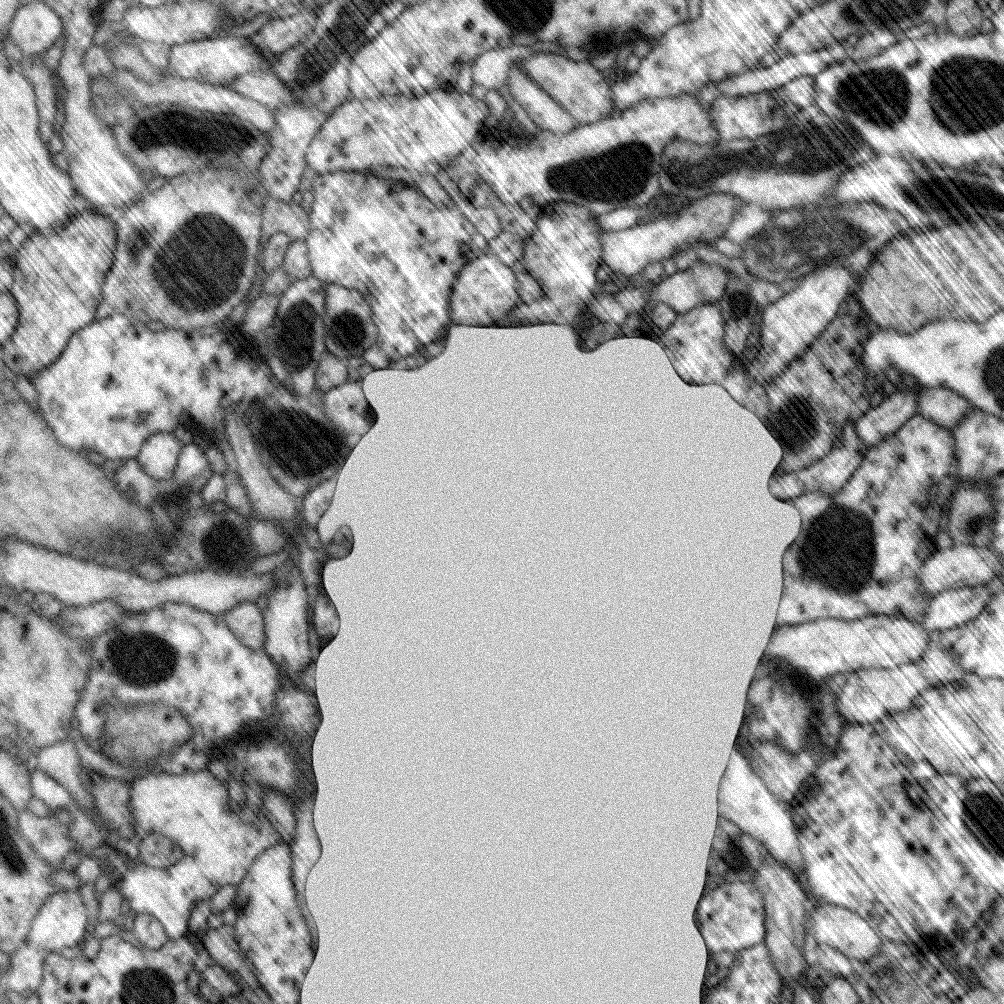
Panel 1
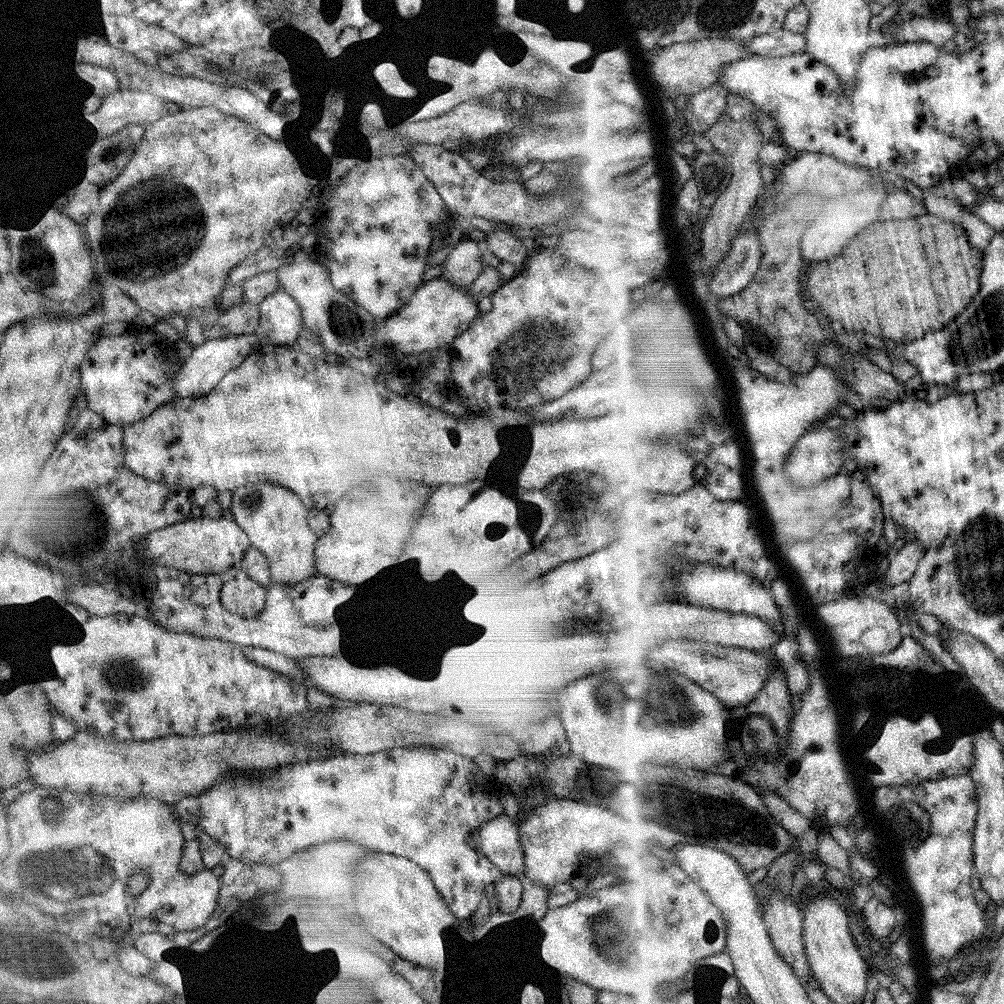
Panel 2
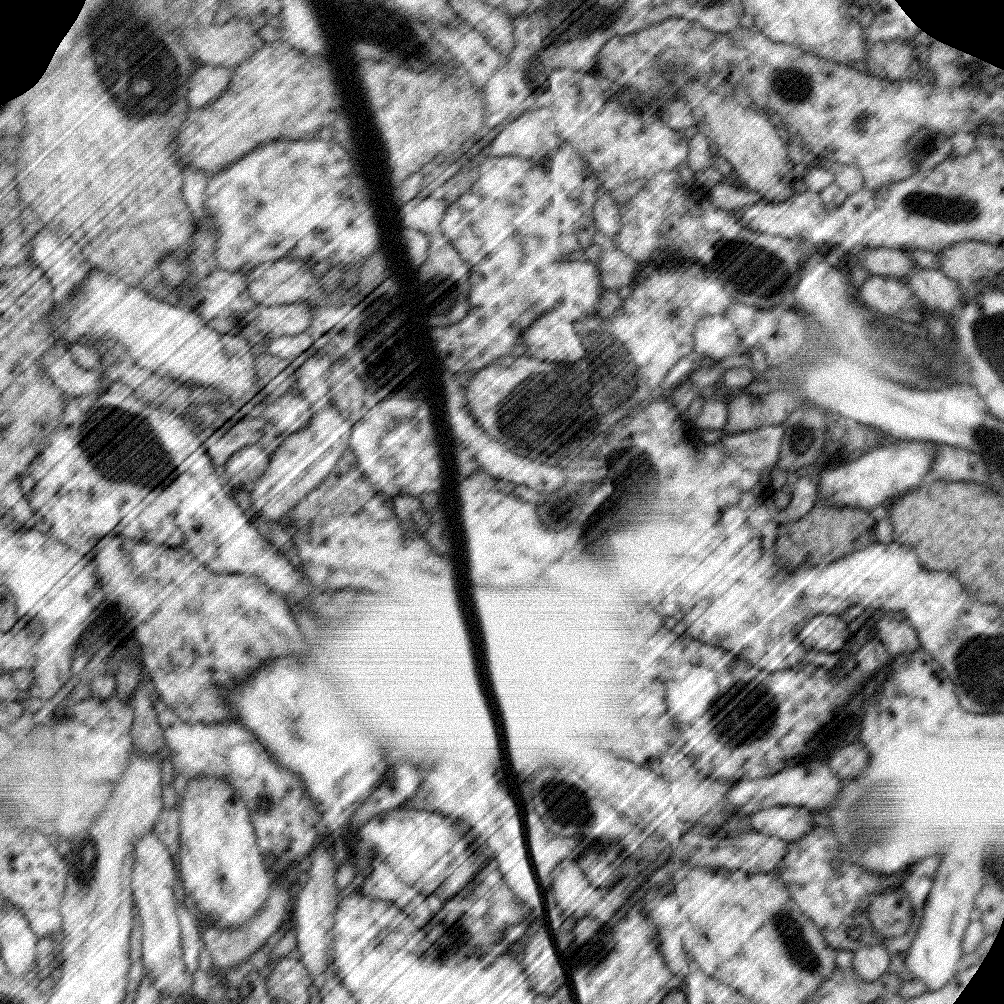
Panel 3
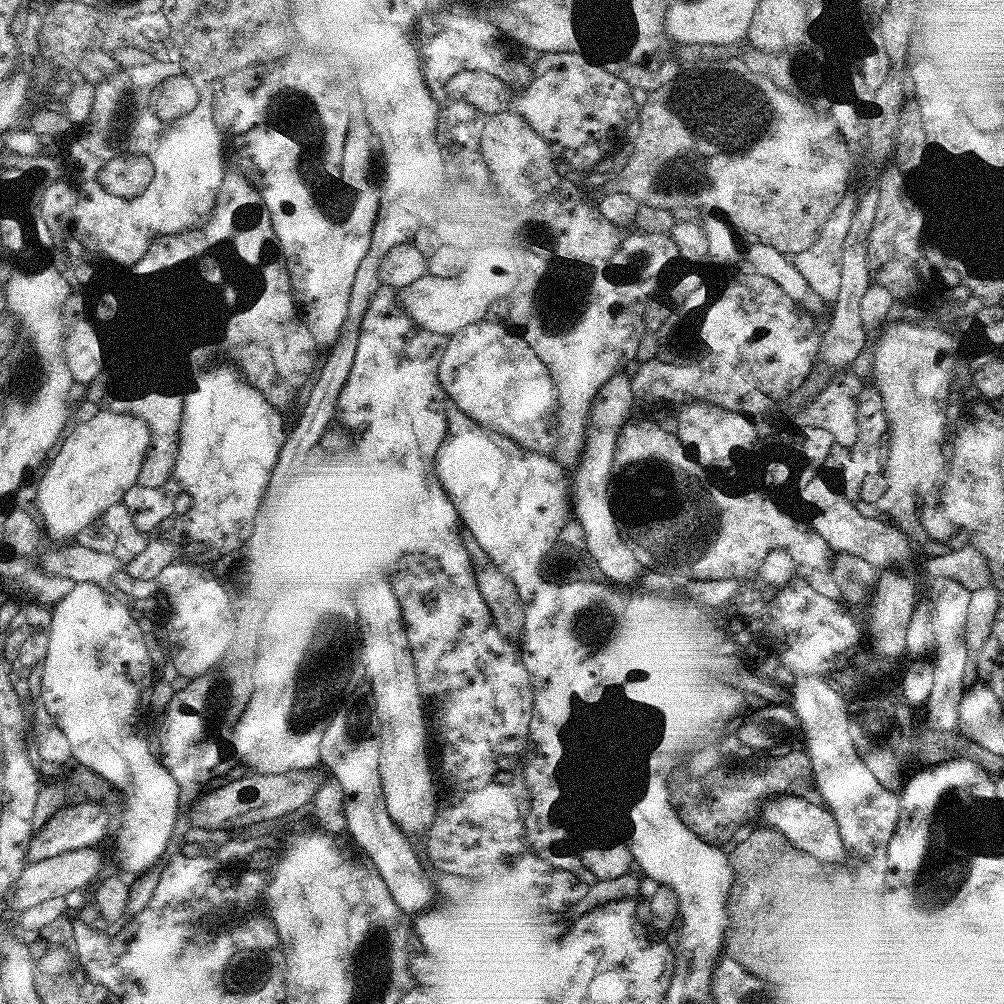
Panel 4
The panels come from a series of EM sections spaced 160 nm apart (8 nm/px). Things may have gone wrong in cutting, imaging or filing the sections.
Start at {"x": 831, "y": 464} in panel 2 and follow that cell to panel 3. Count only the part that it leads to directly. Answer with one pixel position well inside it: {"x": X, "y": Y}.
{"x": 828, "y": 632}

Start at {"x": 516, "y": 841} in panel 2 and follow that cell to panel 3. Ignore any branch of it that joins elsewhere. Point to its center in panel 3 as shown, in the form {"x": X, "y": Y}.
{"x": 316, "y": 908}

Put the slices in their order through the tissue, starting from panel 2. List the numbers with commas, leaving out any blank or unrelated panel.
2, 4, 3, 1

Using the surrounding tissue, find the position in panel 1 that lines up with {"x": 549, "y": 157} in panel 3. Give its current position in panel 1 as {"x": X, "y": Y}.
{"x": 350, "y": 161}

